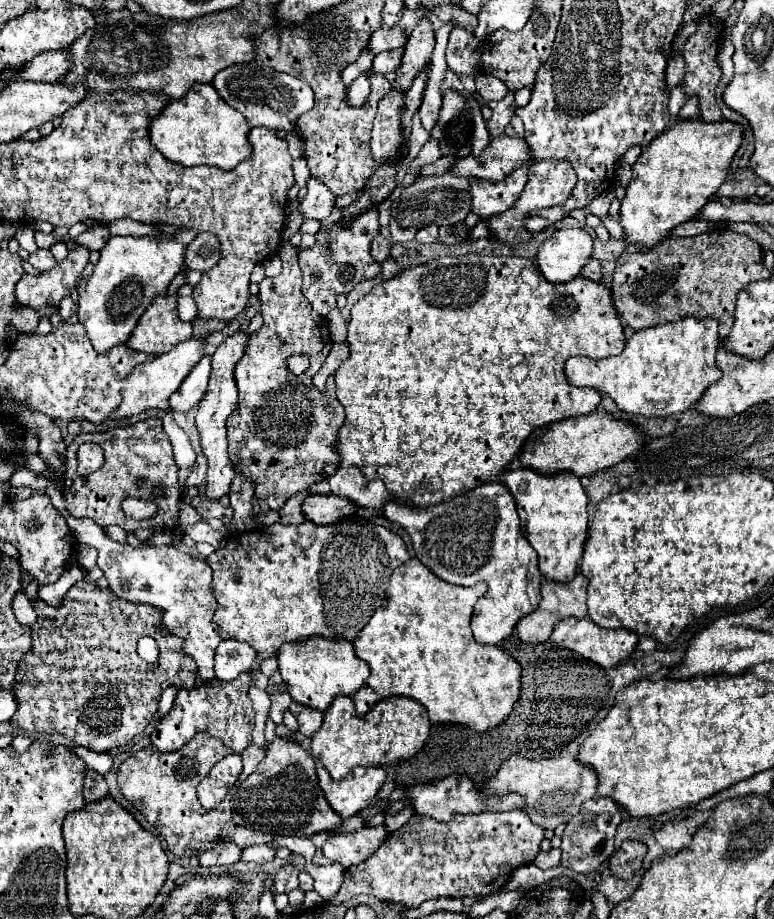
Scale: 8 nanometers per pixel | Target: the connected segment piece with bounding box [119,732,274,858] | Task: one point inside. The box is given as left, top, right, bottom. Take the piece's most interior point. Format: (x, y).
(161, 785)

